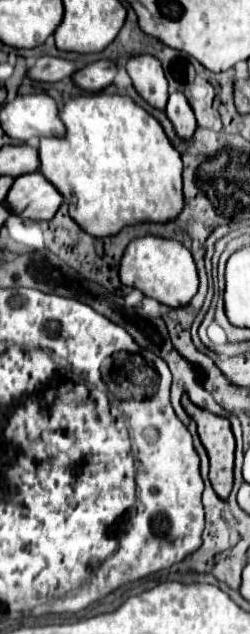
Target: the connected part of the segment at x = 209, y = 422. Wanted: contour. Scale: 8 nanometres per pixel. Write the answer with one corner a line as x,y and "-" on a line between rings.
186,401
188,415
194,415
198,435
210,457
210,483
220,499
228,499
234,485
234,435
228,419
198,409

